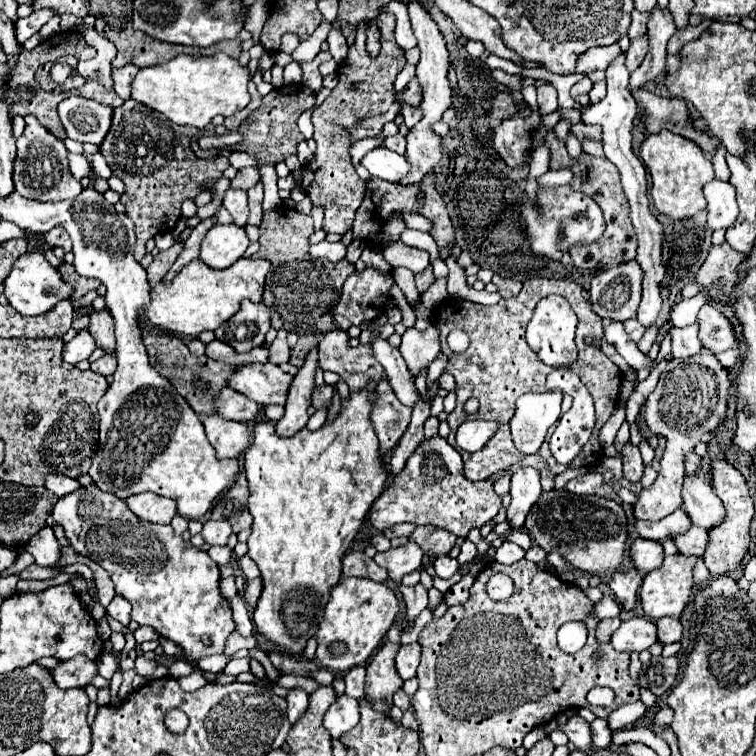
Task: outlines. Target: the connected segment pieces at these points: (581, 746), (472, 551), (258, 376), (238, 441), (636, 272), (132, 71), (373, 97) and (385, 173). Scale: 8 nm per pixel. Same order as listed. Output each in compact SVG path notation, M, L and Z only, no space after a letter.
M579 715L569 717L567 725L563 727L563 731L567 733L569 741L579 749L579 751L589 751L593 747L593 733L591 733L591 725L581 719Z
M465 539L465 543L461 545L461 553L459 553L459 557L457 557L457 561L459 561L459 565L465 565L465 563L469 563L469 561L473 561L477 557L477 545L473 543L473 541L469 541L469 539Z
M253 363L241 367L241 371L231 375L229 387L257 401L261 407L285 405L293 379L295 379L293 375L283 373L273 363L265 363L265 365Z
M219 415L205 417L203 419L205 433L209 443L215 447L219 459L229 457L241 457L245 453L245 447L251 443L251 427L247 423L221 419Z
M635 259L595 275L589 293L593 311L613 321L627 321L629 317L635 317L641 303L643 275L645 273L641 273Z
M125 65L121 69L113 69L113 81L115 81L115 93L121 97L121 99L131 99L131 85L133 85L133 79L137 75L139 67L135 65Z
M381 13L379 19L381 29L381 55L371 59L365 53L365 43L355 39L349 47L347 59L339 67L339 83L333 93L315 109L313 125L315 133L313 139L317 141L317 151L311 163L305 165L305 175L301 181L301 189L309 195L315 207L323 207L323 231L325 233L339 233L343 235L353 227L355 211L359 209L365 197L365 181L355 173L351 165L351 145L355 141L367 137L379 137L383 125L393 121L399 113L395 103L395 87L393 81L397 73L405 65L403 49L395 43L395 17L389 13Z
M379 147L369 151L363 159L361 165L375 177L385 179L389 183L399 183L407 173L409 173L409 159L405 155L399 155L387 147Z

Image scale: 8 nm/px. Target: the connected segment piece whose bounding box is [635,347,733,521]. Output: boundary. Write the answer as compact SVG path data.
M703 347L697 355L691 355L689 359L671 359L661 371L659 383L643 407L645 423L655 435L663 435L667 439L667 447L661 459L661 471L655 485L639 493L639 501L635 503L637 519L659 521L683 503L681 487L685 477L687 455L695 451L695 445L703 435L715 431L715 427L725 421L731 387L733 381L729 377L729 371L707 347Z

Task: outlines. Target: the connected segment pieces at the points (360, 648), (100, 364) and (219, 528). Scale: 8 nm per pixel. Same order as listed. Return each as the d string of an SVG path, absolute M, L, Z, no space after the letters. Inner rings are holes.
M341 579L337 587L333 587L329 603L325 607L323 619L319 623L317 631L317 663L333 673L343 673L355 665L363 665L383 643L391 623L395 621L399 613L399 599L393 589L389 589L385 583L377 583L371 579ZM333 641L343 641L349 651L341 657L333 657L327 647Z
M103 355L101 359L91 363L91 369L107 377L107 375L111 375L117 369L117 359L115 359L115 355Z
M207 521L203 525L203 531L201 531L203 539L209 543L209 545L227 545L229 537L233 535L231 531L231 525L225 523L225 521Z

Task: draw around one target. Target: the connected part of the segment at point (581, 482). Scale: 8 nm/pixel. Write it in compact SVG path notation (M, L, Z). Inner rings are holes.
M585 473L585 475L569 481L565 485L565 489L575 495L595 495L603 485L605 485L605 481L603 481L601 473Z

